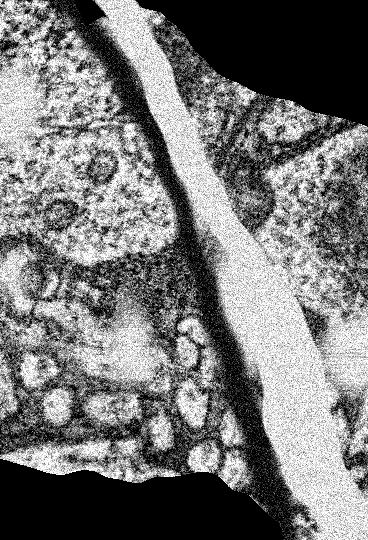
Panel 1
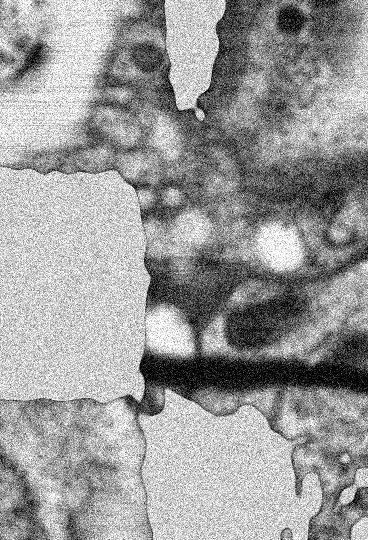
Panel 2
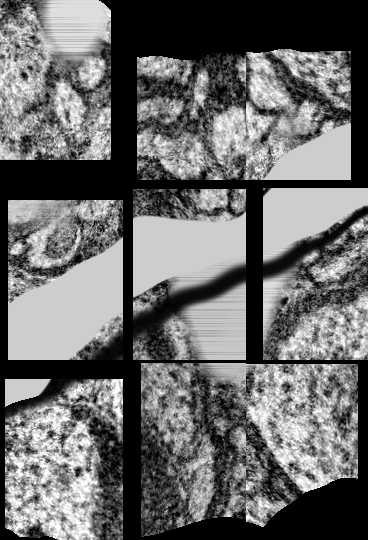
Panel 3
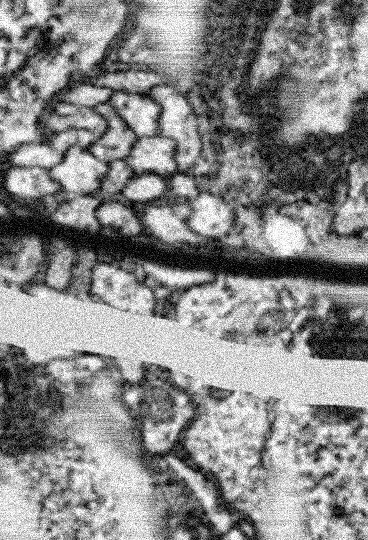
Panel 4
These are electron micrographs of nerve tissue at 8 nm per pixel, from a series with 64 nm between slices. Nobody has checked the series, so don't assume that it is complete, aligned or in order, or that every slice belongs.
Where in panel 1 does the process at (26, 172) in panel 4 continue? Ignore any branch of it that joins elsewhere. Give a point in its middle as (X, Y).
(203, 459)

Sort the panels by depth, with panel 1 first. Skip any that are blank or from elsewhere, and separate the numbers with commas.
1, 3, 2, 4

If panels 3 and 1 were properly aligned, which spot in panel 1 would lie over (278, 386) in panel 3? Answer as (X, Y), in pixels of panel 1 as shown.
(303, 210)

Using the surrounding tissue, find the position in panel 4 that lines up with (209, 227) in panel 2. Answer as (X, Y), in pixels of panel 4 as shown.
(214, 216)

